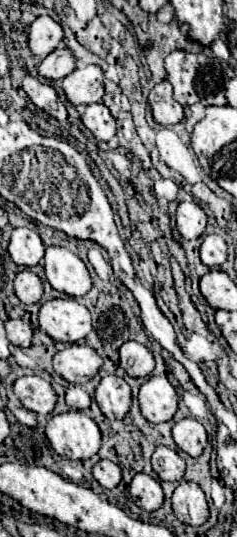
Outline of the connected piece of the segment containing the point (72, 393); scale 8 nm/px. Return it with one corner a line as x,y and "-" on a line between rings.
71,386
71,388
65,392
65,402
67,402
71,408
87,410
89,404
91,404
91,396
89,396
81,386

